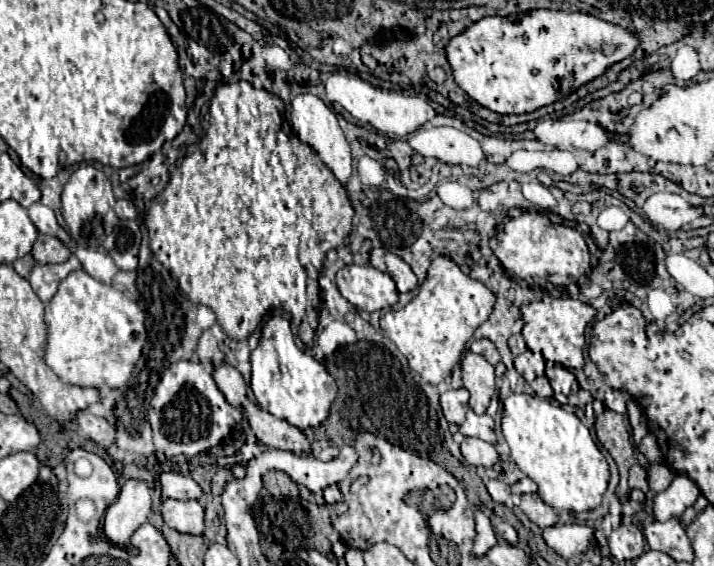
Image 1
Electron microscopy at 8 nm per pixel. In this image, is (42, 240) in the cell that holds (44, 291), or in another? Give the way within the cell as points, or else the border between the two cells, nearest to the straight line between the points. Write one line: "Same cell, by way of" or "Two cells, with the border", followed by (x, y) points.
Two cells, with the border (36, 263), (64, 263), (73, 254)

